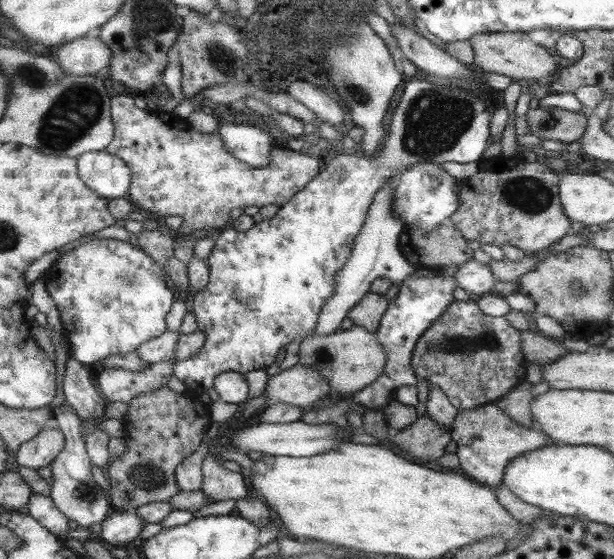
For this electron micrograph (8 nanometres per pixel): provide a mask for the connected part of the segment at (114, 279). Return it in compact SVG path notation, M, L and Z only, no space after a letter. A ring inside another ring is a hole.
M94 239L70 250L47 271L47 291L61 313L65 335L70 342L70 357L87 366L97 365L112 355L135 351L144 341L165 332L165 317L174 301L164 277L149 254L116 239Z

